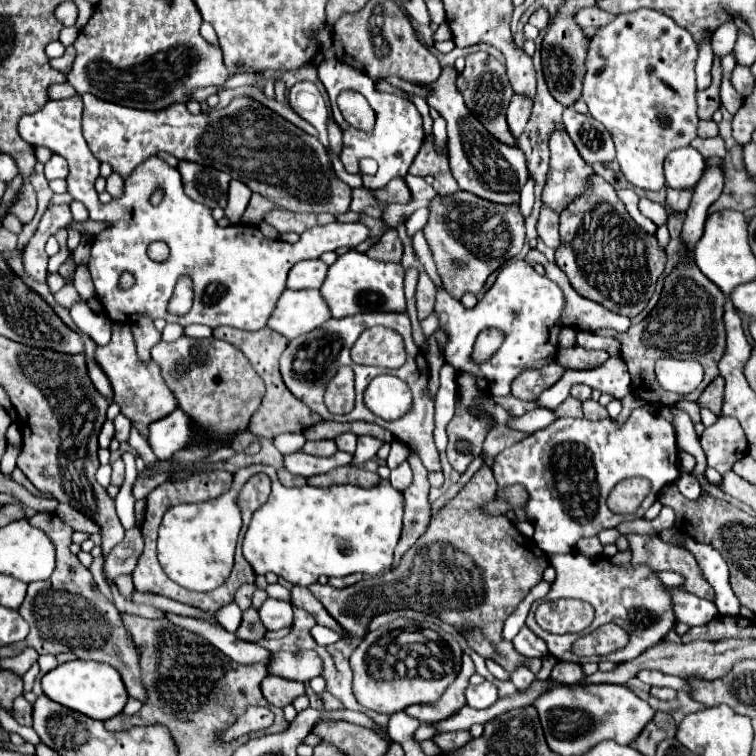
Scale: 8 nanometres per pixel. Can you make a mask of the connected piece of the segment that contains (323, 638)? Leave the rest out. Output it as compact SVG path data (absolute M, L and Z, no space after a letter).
M317 624L317 626L313 626L313 638L315 638L315 642L319 646L329 646L329 644L337 642L341 638L341 634L337 634L337 632L333 632L333 630Z

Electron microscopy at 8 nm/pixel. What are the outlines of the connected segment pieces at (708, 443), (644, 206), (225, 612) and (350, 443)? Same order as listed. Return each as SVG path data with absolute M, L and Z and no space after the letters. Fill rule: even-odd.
M719 418L701 434L701 448L707 456L707 464L719 474L725 474L747 454L749 444L735 418Z
M639 198L639 210L641 210L643 216L647 216L649 220L653 220L657 226L667 224L669 214L667 214L667 210L665 210L661 204L657 204L657 202L651 202L649 198Z
M229 604L223 606L223 610L219 610L217 614L217 622L227 630L227 632L235 632L239 622L241 622L241 610L237 610L237 604Z
M347 432L347 434L337 436L335 442L337 442L337 448L339 448L339 450L353 454L353 452L355 452L355 444L357 444L357 436L351 434L351 432Z

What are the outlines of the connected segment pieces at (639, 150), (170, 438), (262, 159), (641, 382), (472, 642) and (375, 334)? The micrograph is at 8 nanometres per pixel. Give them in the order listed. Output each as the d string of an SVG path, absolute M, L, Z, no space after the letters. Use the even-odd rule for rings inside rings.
M633 10L631 14L617 14L609 24L605 26L599 26L597 28L597 34L593 38L589 38L589 48L587 48L587 58L585 58L585 68L587 68L587 74L585 74L585 80L583 80L583 100L585 104L589 106L589 114L599 120L607 132L611 134L613 142L615 142L615 148L617 148L617 162L621 166L621 172L625 174L625 178L633 184L633 186L639 186L639 188L645 188L645 190L659 190L665 186L665 176L663 176L663 160L667 158L667 154L675 148L683 148L683 146L689 146L689 142L697 136L697 104L695 104L695 60L697 60L697 44L695 40L691 38L691 34L687 34L687 30L683 30L681 26L677 26L667 14L663 12L657 12L657 10Z
M177 408L169 416L155 420L149 426L147 442L159 460L169 460L175 450L185 448L193 440L193 436L195 432L189 418L183 414L181 408Z
M83 94L83 136L93 156L99 162L109 162L121 178L127 178L149 156L169 152L179 160L223 170L291 212L343 214L349 210L351 188L337 178L325 146L251 96L237 96L221 110L191 114L185 104L149 112Z
M681 246L679 262L671 270L671 274L665 278L665 286L663 286L657 306L649 312L649 316L641 324L631 326L625 334L619 334L613 330L603 330L605 336L613 336L615 340L621 342L621 358L629 368L633 394L653 406L675 406L683 398L697 402L703 388L709 386L709 382L719 374L717 362L721 360L721 356L725 352L723 308L727 302L727 296L707 276L703 276L703 272L695 266L693 260L685 260L687 254L689 252ZM659 358L697 360L705 370L705 378L697 386L697 390L693 390L691 394L685 394L685 396L671 394L671 392L663 390L655 380L653 368Z
M481 466L473 478L459 490L455 498L451 498L433 518L427 528L427 532L409 548L409 552L403 556L403 562L399 568L369 576L357 582L349 588L333 588L329 584L311 584L309 590L313 596L325 606L325 610L351 634L363 638L369 630L369 622L373 616L391 612L391 610L417 610L425 614L435 614L439 620L451 624L459 630L459 634L467 640L469 648L473 648L483 658L491 658L501 665L510 675L520 666L528 666L531 672L539 672L542 667L541 658L527 658L519 654L510 641L501 638L501 630L505 620L515 612L519 602L529 594L529 590L543 580L543 572L549 566L547 554L535 546L533 540L521 540L521 534L517 532L515 524L509 518L489 518L481 514L479 506L489 500L497 490L495 478L491 474L489 466Z
M367 328L351 348L351 360L361 366L399 368L405 362L403 340L391 328Z

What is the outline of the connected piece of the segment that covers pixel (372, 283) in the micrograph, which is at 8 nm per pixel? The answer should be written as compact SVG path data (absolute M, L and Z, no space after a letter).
M349 250L329 266L327 278L323 282L321 296L327 302L333 318L345 318L359 312L381 312L381 310L405 310L405 294L403 294L403 276L405 270L401 264L377 262L367 258L357 250Z

